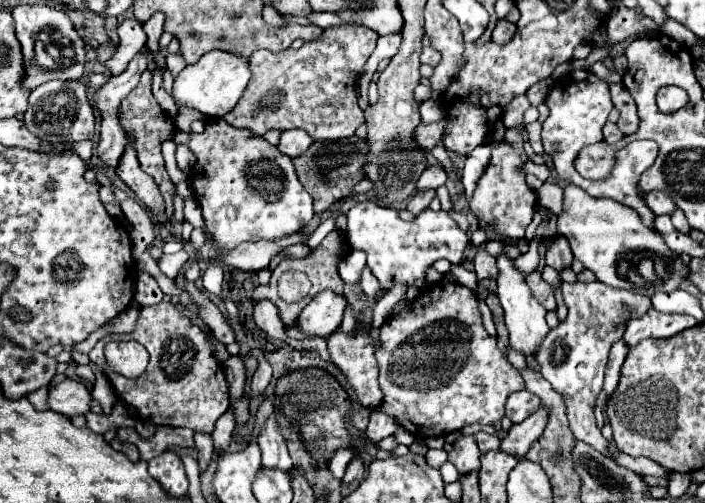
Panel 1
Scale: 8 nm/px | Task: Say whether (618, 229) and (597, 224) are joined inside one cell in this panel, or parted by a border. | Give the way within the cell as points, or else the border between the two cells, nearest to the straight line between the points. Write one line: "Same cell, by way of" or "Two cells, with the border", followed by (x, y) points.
Same cell, by way of (608, 228)

